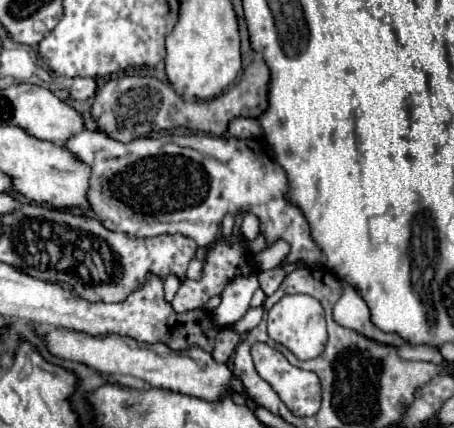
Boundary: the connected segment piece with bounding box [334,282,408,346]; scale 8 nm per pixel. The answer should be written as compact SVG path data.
M348 282L344 284L344 294L340 296L340 300L334 306L334 320L336 320L336 324L340 324L344 328L350 328L350 330L356 330L356 332L364 332L366 336L374 338L376 342L394 344L394 346L408 344L400 334L382 332L380 328L376 328L372 324L368 304L364 302L364 298Z

